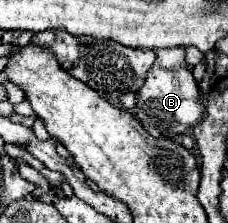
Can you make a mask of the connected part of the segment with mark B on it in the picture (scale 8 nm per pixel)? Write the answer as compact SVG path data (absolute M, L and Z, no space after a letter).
M164 48L154 52L156 62L152 64L146 82L136 98L136 116L152 136L172 138L176 134L186 132L188 128L194 128L194 124L202 120L204 110L198 102L198 84L184 62L184 48Z

